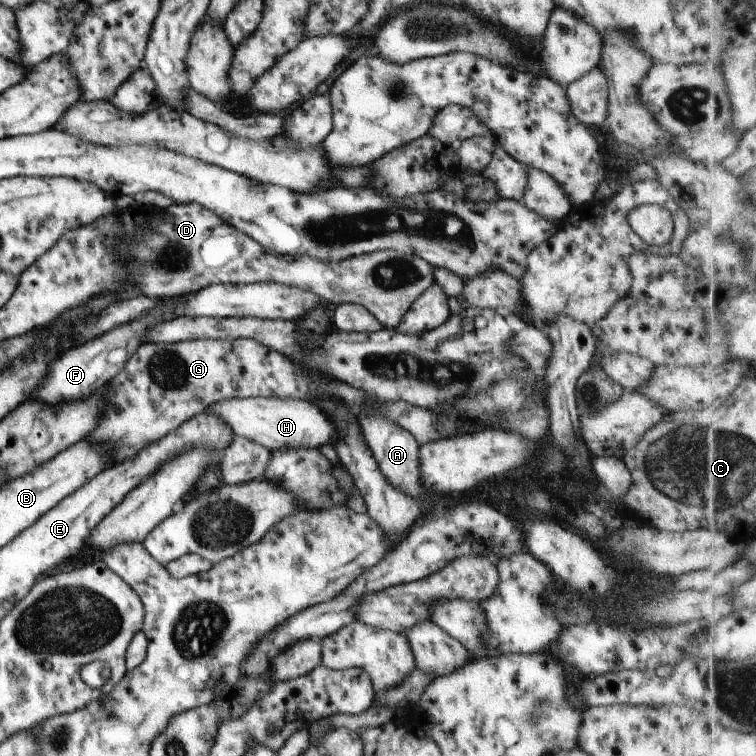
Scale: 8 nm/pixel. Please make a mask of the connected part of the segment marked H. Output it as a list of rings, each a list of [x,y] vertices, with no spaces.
[[[249,397],[246,399],[225,399],[209,405],[205,410],[221,417],[232,430],[233,435],[248,438],[270,451],[275,449],[318,449],[335,440],[335,428],[327,416],[311,402],[293,398]]]

